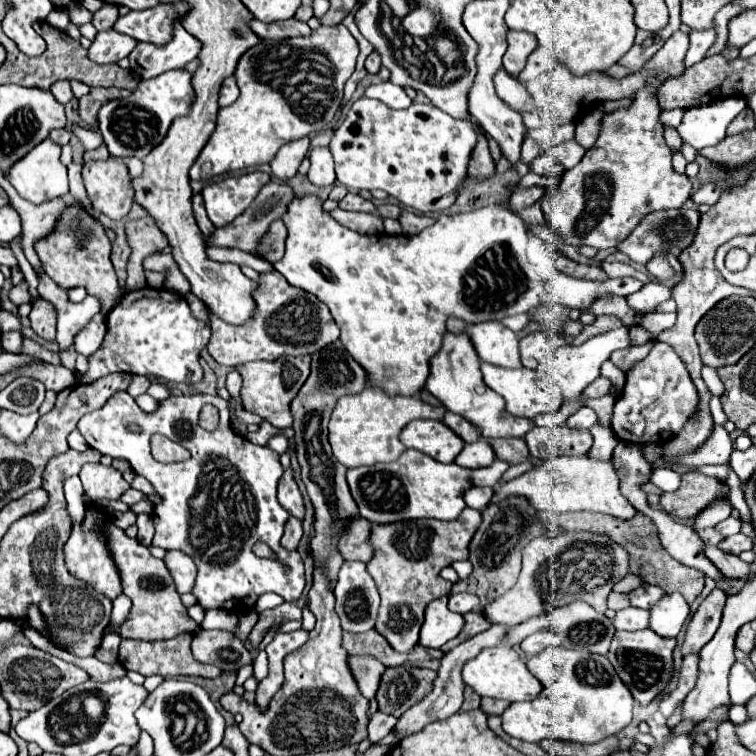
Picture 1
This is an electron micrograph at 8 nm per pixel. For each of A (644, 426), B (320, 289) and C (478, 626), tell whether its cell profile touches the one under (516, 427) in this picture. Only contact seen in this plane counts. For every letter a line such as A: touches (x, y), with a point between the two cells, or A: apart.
A: apart
B: touches (431, 357)
C: apart

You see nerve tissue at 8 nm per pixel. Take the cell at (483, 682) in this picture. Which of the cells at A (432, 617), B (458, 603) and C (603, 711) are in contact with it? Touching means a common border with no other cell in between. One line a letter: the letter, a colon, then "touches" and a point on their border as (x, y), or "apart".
A: apart
B: apart
C: touches (538, 694)

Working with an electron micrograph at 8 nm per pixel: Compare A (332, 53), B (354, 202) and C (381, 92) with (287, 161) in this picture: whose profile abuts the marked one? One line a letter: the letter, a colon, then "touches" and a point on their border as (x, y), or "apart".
A: touches (285, 144)
B: apart
C: apart

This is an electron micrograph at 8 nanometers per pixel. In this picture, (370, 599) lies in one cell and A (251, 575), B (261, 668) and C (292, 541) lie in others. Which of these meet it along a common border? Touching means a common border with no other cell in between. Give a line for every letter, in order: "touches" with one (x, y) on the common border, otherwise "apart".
A: apart
B: apart
C: apart

